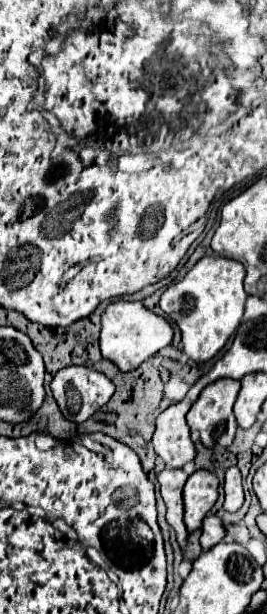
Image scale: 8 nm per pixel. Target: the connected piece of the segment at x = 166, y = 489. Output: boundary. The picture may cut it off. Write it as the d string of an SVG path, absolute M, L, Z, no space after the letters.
M166 467L164 471L158 473L160 493L162 493L166 507L168 507L166 519L168 519L170 527L176 531L180 547L186 547L186 539L188 539L188 531L186 531L184 521L182 521L182 515L184 515L182 489L184 489L186 479L188 479L188 473L184 469L168 469Z

